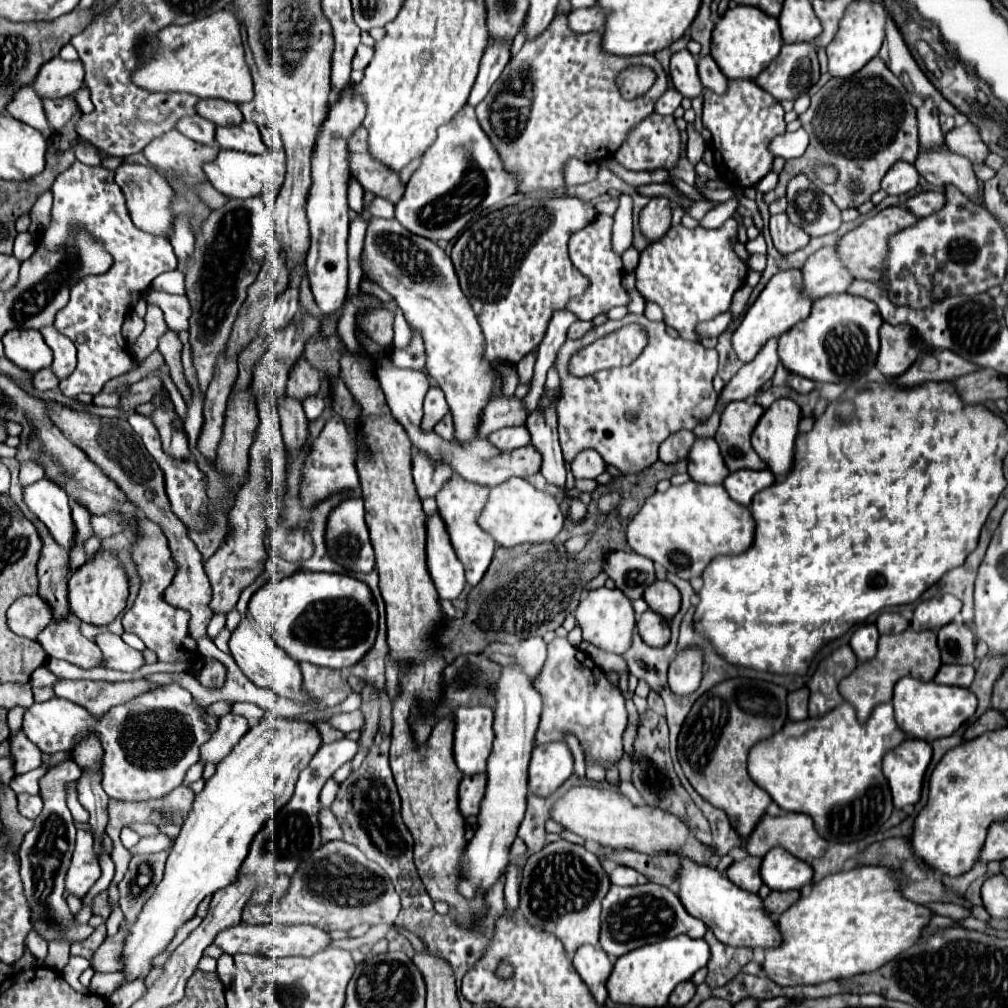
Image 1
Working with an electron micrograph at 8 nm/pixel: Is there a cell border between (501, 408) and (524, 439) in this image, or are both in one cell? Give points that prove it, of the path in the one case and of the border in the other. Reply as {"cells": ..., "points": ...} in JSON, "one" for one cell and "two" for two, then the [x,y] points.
{"cells":"two","points":[[488,438],[490,436],[490,433],[493,433],[494,431],[501,429],[502,427],[526,424]]}

